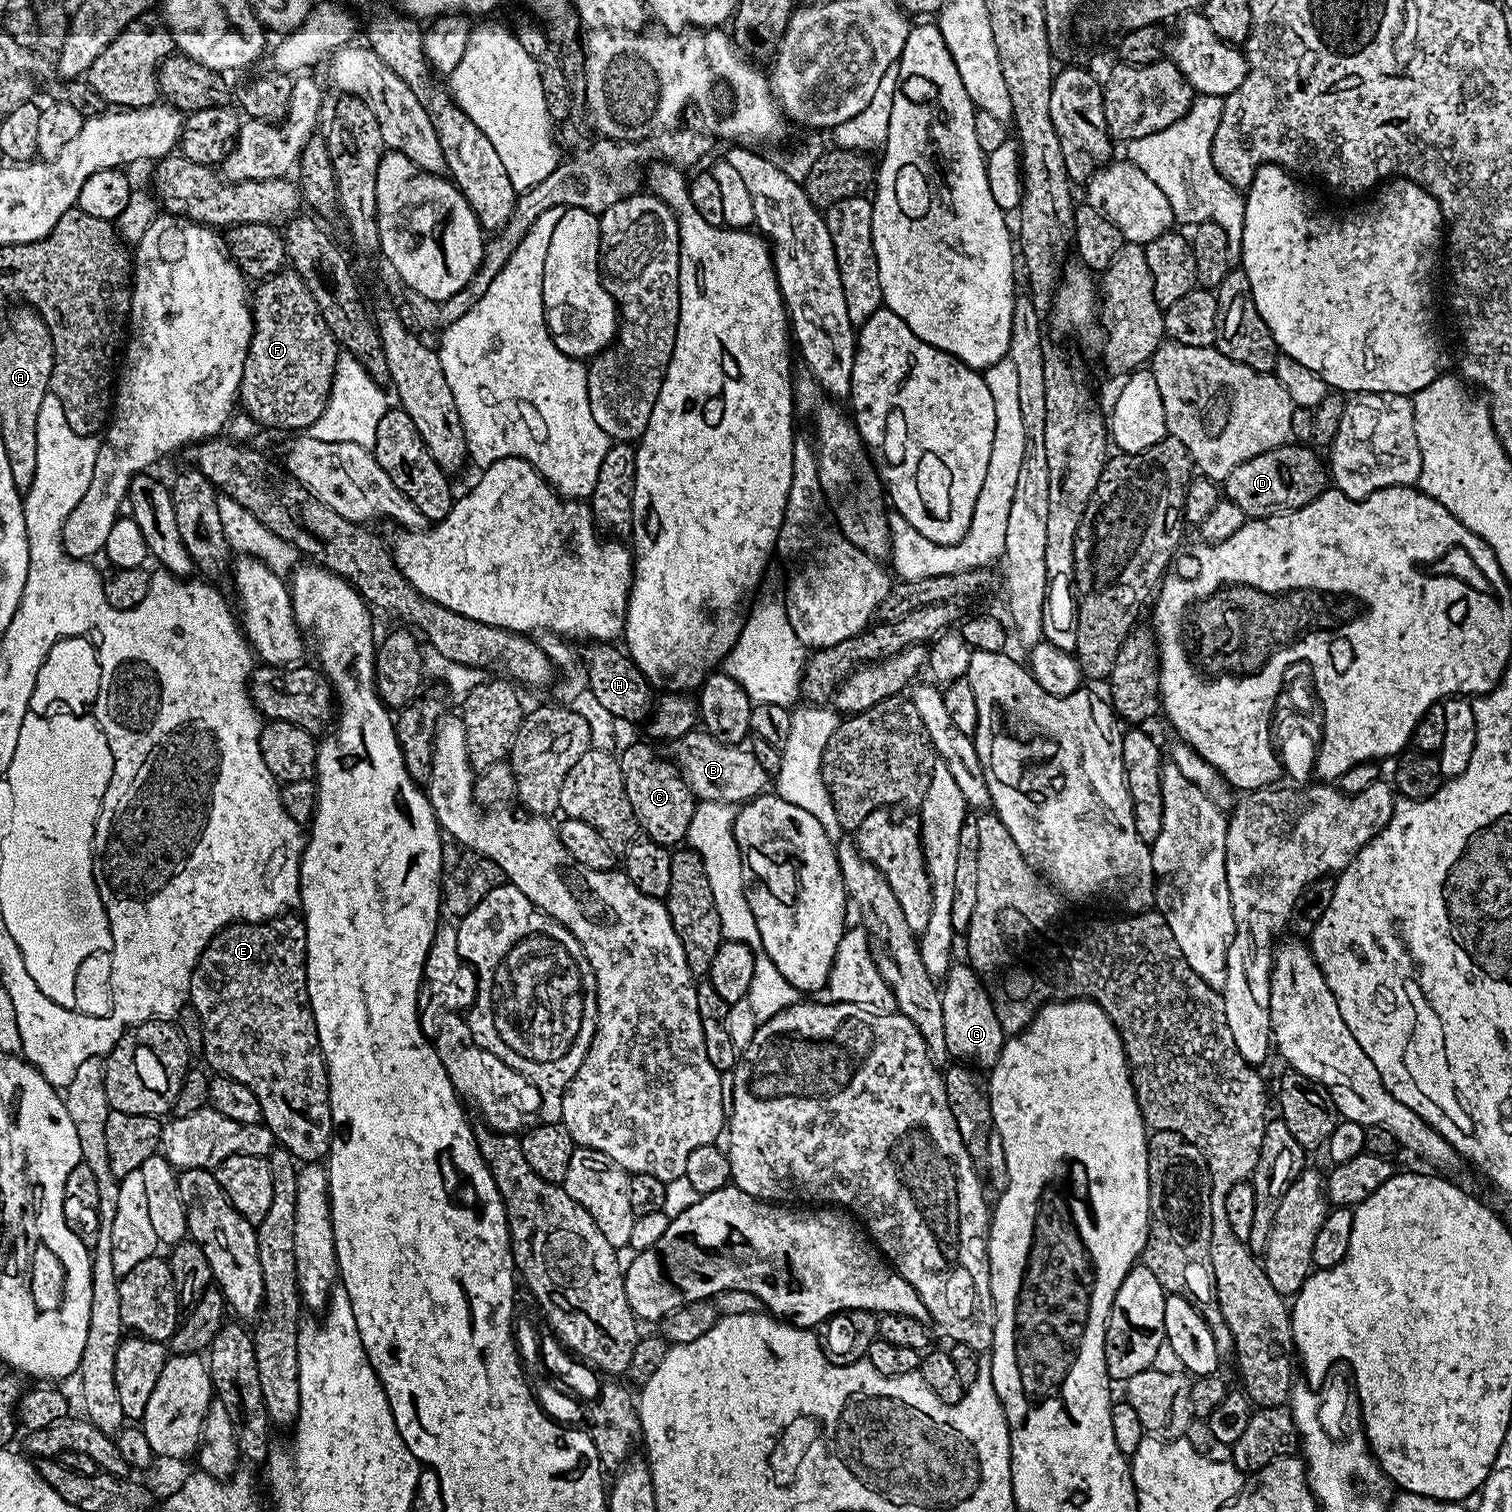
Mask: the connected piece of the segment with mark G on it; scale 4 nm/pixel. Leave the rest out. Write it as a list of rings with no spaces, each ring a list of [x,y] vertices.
[[[952,965],[944,977],[940,993],[949,1055],[964,1062],[977,1064],[979,1067],[995,1067],[996,1060],[1006,1043],[1006,1033],[1002,1030],[997,1015],[994,1014],[992,999],[989,998],[984,984],[971,965]]]

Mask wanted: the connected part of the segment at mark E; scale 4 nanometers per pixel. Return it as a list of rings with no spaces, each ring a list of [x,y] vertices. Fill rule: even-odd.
[[[285,914],[259,922],[237,922],[220,929],[194,966],[188,1000],[202,1022],[203,1063],[213,1073],[250,1086],[254,1098],[258,1098],[258,1106],[262,1106],[262,1122],[272,1131],[279,1147],[300,1162],[323,1161],[332,1145],[334,1129],[328,1063],[324,1060],[308,993],[303,919],[296,914]]]

